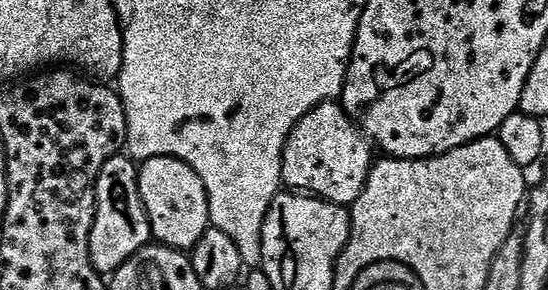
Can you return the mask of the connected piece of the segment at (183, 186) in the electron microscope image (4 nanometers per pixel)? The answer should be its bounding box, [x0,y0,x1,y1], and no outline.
[138,157,211,251]

